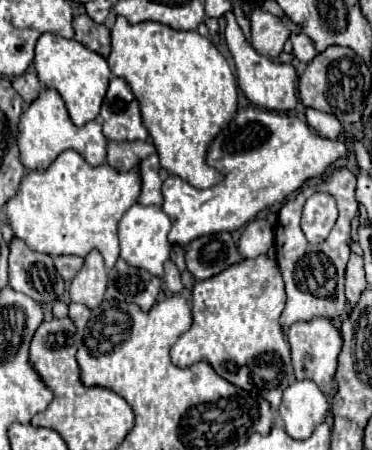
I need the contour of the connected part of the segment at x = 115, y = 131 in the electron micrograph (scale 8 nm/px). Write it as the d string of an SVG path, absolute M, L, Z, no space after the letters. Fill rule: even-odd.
M113 77L99 113L103 135L109 141L147 141L149 133L141 121L139 103L125 79Z

